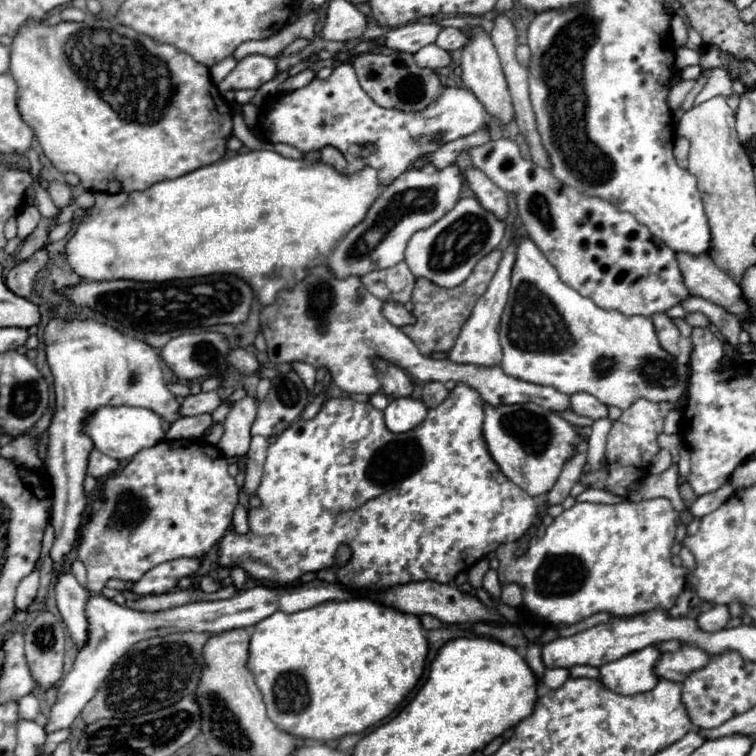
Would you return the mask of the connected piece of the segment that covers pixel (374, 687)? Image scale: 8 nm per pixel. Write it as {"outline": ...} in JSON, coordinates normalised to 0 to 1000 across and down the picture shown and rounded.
{"outline":[[[459,792],[459,795],[430,795],[425,800],[417,800],[403,808],[393,811],[374,811],[364,808],[358,816],[343,821],[335,829],[335,840],[329,848],[329,874],[327,882],[332,893],[337,896],[337,903],[348,919],[348,930],[353,935],[353,948],[377,970],[388,972],[396,980],[440,980],[462,970],[480,970],[485,962],[501,956],[504,951],[515,948],[528,930],[538,922],[538,917],[549,909],[554,896],[560,893],[560,880],[565,869],[565,848],[562,848],[562,832],[557,829],[557,821],[552,813],[525,808],[522,803],[491,795],[491,792]]]}

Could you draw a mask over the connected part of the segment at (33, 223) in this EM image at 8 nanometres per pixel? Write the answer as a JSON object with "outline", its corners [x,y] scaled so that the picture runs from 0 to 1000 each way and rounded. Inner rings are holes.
{"outline":[[[46,271],[33,274],[33,276],[25,282],[25,287],[22,287],[22,300],[25,300],[22,313],[25,313],[25,316],[33,316],[33,313],[49,300],[52,290],[54,290],[54,282],[49,279]]]}

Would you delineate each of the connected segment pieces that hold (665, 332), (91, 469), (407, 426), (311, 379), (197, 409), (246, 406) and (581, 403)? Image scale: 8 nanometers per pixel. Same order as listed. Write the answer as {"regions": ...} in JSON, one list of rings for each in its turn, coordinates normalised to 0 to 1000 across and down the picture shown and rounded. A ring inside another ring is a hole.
{"regions":[[[[869,414],[864,419],[864,430],[866,430],[866,438],[869,438],[869,446],[872,446],[872,454],[874,459],[888,467],[890,472],[898,470],[898,435],[890,430],[890,425],[880,417],[880,414]]],[[[120,594],[118,607],[115,607],[115,628],[126,631],[126,634],[136,634],[144,626],[152,626],[157,618],[157,612],[147,604],[139,604],[134,597]]],[[[528,525],[520,528],[509,541],[509,560],[520,573],[536,573],[549,567],[562,552],[567,538],[557,528]]],[[[398,478],[385,480],[385,485],[398,499],[398,504],[403,507],[403,512],[414,515],[414,509],[417,509],[417,485],[409,483],[409,480],[398,480]]],[[[284,517],[279,520],[263,520],[263,522],[250,522],[237,538],[237,549],[266,549],[266,546],[282,546],[290,538],[292,528]]],[[[321,525],[308,533],[303,548],[294,560],[296,574],[287,591],[303,607],[313,607],[316,602],[327,602],[329,597],[329,562],[335,562],[335,552],[340,546],[340,530],[335,525]]],[[[758,520],[753,525],[753,533],[758,538],[758,546],[763,546],[763,549],[774,549],[782,554],[803,552],[803,538],[779,520]]]]}

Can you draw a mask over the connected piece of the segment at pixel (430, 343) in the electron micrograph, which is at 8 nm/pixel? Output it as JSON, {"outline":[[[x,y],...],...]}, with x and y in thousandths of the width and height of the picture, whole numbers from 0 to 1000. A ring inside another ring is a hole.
{"outline":[[[652,329],[647,337],[642,337],[626,356],[626,361],[604,380],[599,382],[586,382],[581,377],[575,377],[573,372],[567,369],[560,369],[554,366],[549,377],[557,377],[549,382],[544,398],[546,398],[546,419],[549,419],[549,427],[546,433],[544,430],[533,430],[530,438],[546,451],[552,454],[557,464],[557,470],[573,470],[573,467],[583,467],[583,464],[594,464],[599,456],[602,456],[602,448],[612,433],[612,427],[618,425],[620,414],[626,411],[626,403],[631,401],[631,396],[642,388],[642,382],[647,380],[647,372],[652,369],[657,353],[660,353],[660,345],[663,345],[663,332],[660,329]]]}

